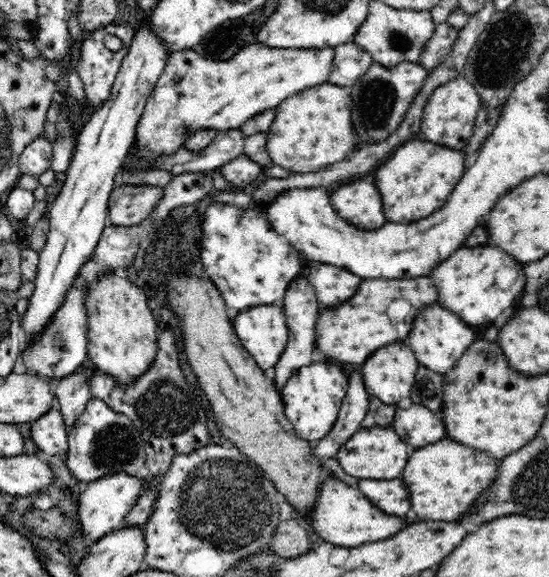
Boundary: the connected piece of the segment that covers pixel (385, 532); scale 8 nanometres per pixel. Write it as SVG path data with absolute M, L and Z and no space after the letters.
M331 474L320 482L317 489L318 498L309 510L312 511L310 518L314 518L310 520L310 526L326 543L332 542L337 547L356 548L357 545L386 540L406 527L402 524L402 520L406 518L384 516L384 512L376 512L378 508L372 508L373 505L364 500L366 497L359 488L353 488Z

